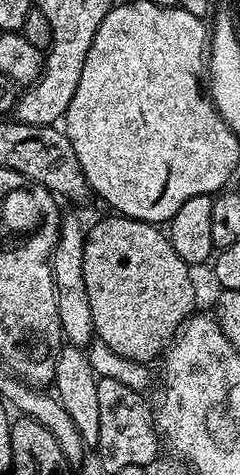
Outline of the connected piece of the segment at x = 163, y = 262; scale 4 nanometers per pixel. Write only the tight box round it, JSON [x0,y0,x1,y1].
[83,213,194,364]

